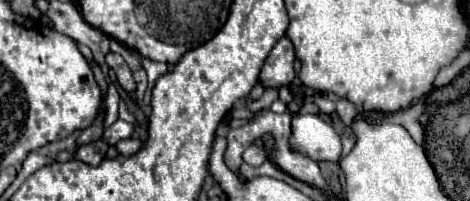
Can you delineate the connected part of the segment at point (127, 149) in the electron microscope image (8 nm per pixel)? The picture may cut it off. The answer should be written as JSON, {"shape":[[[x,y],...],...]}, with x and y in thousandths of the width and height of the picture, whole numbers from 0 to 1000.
{"shape":[[[268,687],[268,697],[255,697],[255,706],[247,716],[251,756],[264,766],[264,776],[281,776],[285,756],[298,746],[298,726],[302,726],[302,706],[298,706],[294,687]]]}

